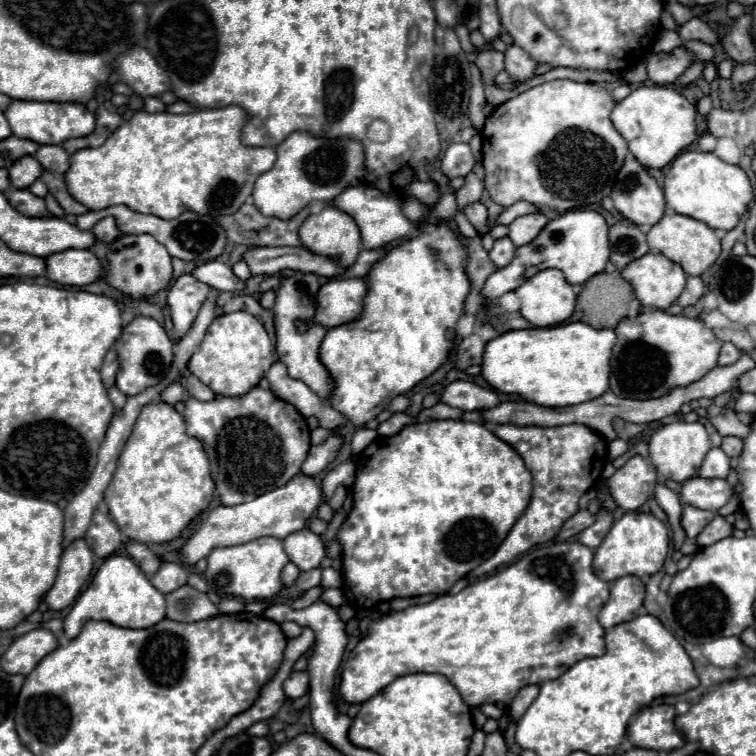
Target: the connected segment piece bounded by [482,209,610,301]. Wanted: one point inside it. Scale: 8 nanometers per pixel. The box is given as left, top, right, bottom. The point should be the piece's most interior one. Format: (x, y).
(576, 243)

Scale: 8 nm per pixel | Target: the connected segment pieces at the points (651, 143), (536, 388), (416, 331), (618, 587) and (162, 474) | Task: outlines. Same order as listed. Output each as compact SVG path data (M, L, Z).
M642 85L616 103L610 119L626 139L630 153L648 169L666 167L696 139L696 107L676 89L666 85Z
M586 323L512 330L488 343L482 377L500 393L516 393L542 407L568 407L592 401L610 387L610 357L616 345L612 329L594 329Z
M420 225L418 229L418 237L412 237L410 241L404 241L402 245L396 245L388 251L388 255L378 261L372 271L368 273L368 281L370 281L370 289L368 289L368 295L366 295L366 301L364 301L364 313L362 313L362 319L356 321L356 323L348 323L348 325L340 325L340 327L334 327L334 329L328 329L322 345L320 345L320 363L328 369L332 381L334 381L334 391L332 395L328 397L332 409L340 411L348 421L354 423L356 427L356 433L354 433L354 439L352 439L352 453L358 455L362 453L376 437L378 433L372 431L372 429L366 429L366 423L372 421L380 411L384 411L390 401L396 397L396 395L402 395L406 391L410 391L412 387L416 387L420 381L424 381L428 375L432 375L440 365L444 365L444 361L448 359L448 353L450 349L454 347L454 339L456 339L456 323L460 319L460 315L464 313L464 301L466 301L466 295L470 293L470 281L466 277L466 271L464 271L464 265L466 263L466 247L460 243L460 239L456 237L456 233L448 227L448 225Z
M628 575L620 577L610 585L610 599L600 611L600 625L614 627L618 623L630 621L636 617L644 601L644 583L640 577Z
M156 401L142 407L134 429L120 453L116 471L108 489L104 491L104 501L110 509L110 517L118 529L134 541L140 543L166 543L182 535L182 531L204 511L208 509L214 497L214 481L210 477L210 463L204 453L204 447L198 439L186 435L186 423L182 415L168 403Z

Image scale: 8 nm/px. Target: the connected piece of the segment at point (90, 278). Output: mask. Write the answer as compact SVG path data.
M66 249L46 259L46 273L56 283L82 287L98 281L104 275L104 267L88 249Z

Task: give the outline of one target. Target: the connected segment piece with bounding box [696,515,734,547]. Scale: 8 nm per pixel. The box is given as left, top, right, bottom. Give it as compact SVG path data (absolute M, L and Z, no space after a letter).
M716 515L716 517L712 519L712 523L708 523L708 525L702 529L702 533L696 537L696 543L698 543L700 547L708 547L708 545L712 545L712 543L716 543L716 541L720 541L720 539L732 535L732 529L734 529L734 527L728 525L724 517Z

